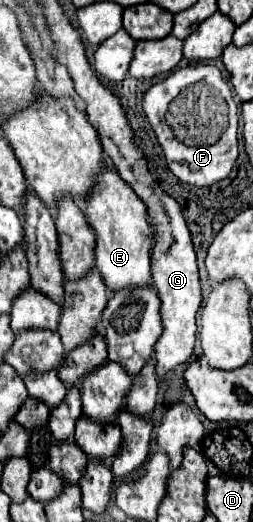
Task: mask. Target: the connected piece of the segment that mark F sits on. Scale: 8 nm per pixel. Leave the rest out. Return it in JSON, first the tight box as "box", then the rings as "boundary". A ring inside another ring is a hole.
{"box":[143,64,237,186],"boundary":[[[195,64],[179,68],[169,74],[163,82],[153,84],[143,98],[143,110],[155,130],[155,136],[165,152],[169,170],[185,184],[191,186],[211,186],[229,176],[235,160],[237,160],[237,106],[233,102],[229,86],[223,82],[223,76],[217,66],[211,64]],[[187,88],[187,118],[189,122],[173,134],[171,126],[165,120],[167,108],[171,100]],[[213,122],[213,124],[211,124]],[[213,134],[213,136],[211,136]],[[185,140],[185,142],[183,142]]]}

